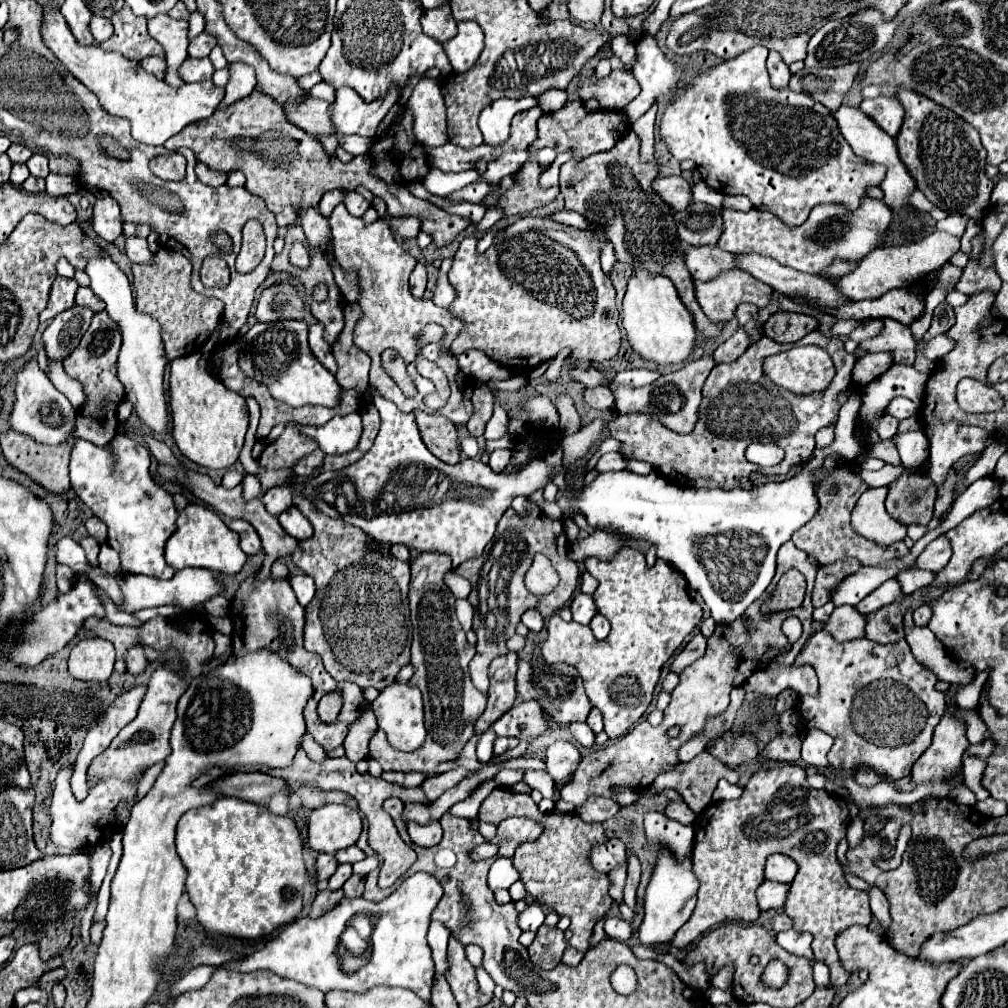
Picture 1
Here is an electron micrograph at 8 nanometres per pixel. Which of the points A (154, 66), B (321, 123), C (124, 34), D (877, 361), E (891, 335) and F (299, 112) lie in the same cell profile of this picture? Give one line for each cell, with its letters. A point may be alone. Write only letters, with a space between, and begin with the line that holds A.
A
B F
C
D
E

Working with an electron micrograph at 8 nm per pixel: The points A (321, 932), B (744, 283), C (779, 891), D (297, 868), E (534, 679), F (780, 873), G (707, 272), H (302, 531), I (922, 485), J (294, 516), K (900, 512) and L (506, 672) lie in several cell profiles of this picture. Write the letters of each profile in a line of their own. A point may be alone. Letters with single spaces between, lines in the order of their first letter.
A
B
C
D
E
F
G
H J
I K
L

